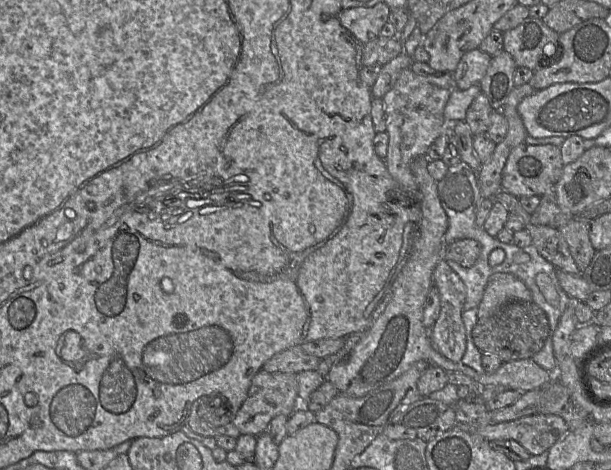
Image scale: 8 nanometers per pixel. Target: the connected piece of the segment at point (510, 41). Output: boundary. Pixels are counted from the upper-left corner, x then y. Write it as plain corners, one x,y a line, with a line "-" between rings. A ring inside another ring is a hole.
529,17
516,28
503,33
503,51
514,59
517,67
534,71
543,66
543,60
555,55
559,35
541,19

